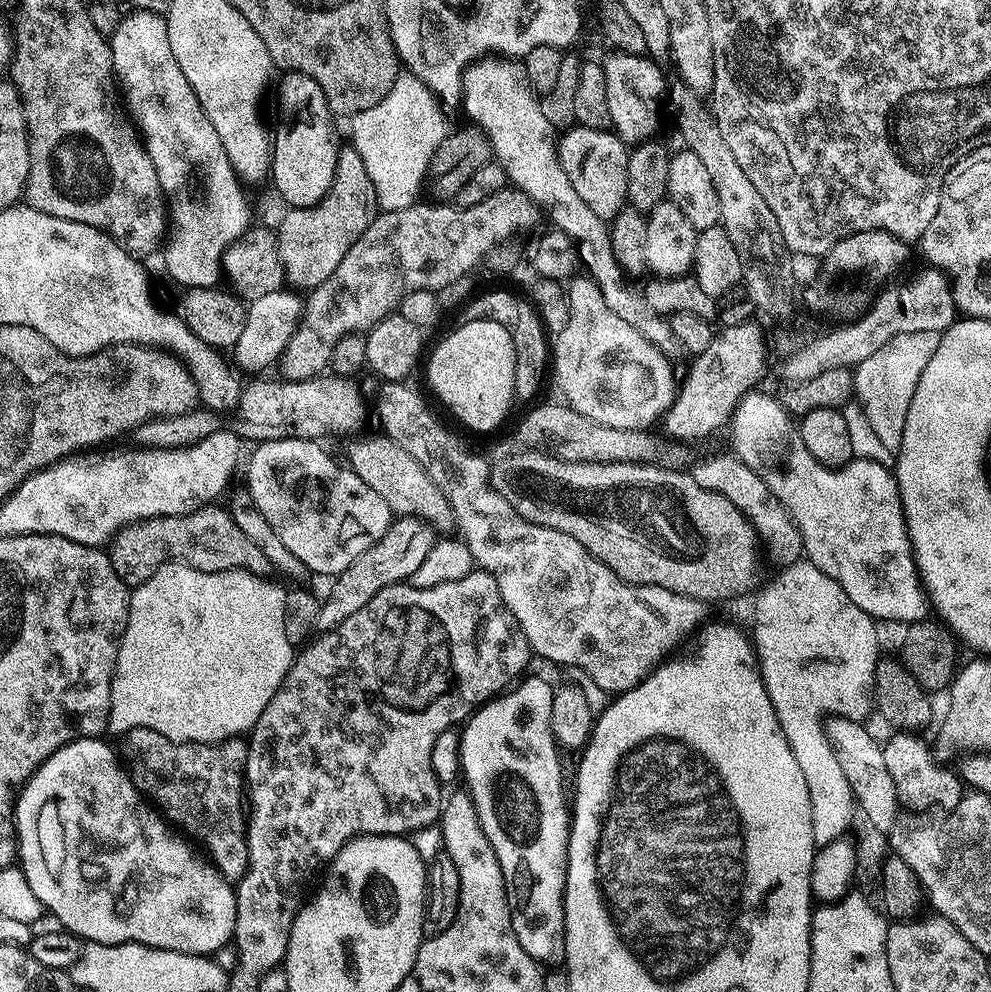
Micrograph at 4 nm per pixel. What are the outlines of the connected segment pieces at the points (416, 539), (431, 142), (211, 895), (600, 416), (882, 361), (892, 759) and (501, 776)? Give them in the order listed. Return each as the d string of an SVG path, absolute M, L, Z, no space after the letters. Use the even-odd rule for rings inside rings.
M418 516L393 519L386 534L382 534L382 538L378 538L378 542L374 542L374 546L370 546L366 554L354 558L354 562L350 562L350 566L346 566L346 570L342 570L331 581L332 589L329 590L328 597L320 600L315 631L329 632L331 628L346 622L350 614L362 610L362 606L366 606L366 602L370 602L370 598L374 598L378 590L386 590L386 586L411 578L414 570L418 570L419 564L425 560L426 554L430 554L430 550L436 545L438 536L437 533L432 533L432 528L433 525L428 520Z
M401 74L378 106L370 106L370 110L351 117L351 145L362 154L362 162L366 162L366 174L374 182L376 203L383 211L402 210L421 199L420 183L429 175L438 146L442 146L450 131L443 111L436 95L415 76Z
M73 738L46 762L40 764L28 781L19 789L14 800L14 821L16 824L16 847L18 849L18 867L24 873L34 898L38 898L41 909L56 915L61 929L72 932L81 941L93 944L145 944L151 948L161 948L171 952L181 952L191 956L211 957L224 943L233 939L232 931L236 921L236 889L226 877L217 870L207 855L195 852L193 845L134 786L127 767L121 757L100 738Z
M587 274L577 275L567 285L566 307L568 323L555 333L554 347L550 352L550 368L553 373L556 371L556 384L565 396L561 397L568 407L602 426L618 426L618 430L639 432L647 430L655 420L657 423L678 399L678 380L676 384L672 377L669 357L646 342L638 330L634 330L627 322L622 322L622 318L618 318L618 314L606 306L602 290L598 290L598 286Z
M925 332L922 338L914 338L910 334L898 334L896 340L886 342L882 350L874 350L866 362L857 364L854 369L854 396L859 400L862 410L866 410L866 419L875 431L876 437L897 453L902 446L902 430L906 430L906 410L910 410L910 398L914 398L914 390L918 390L918 378L922 378L922 370L926 370L926 362L934 358L934 350L938 350L939 332Z
M893 731L892 737L883 741L886 770L890 770L890 778L894 778L896 793L900 801L912 810L928 810L924 808L940 808L936 810L951 810L966 795L966 785L951 767L936 761L934 753L928 749L924 740L911 731Z
M530 676L521 679L511 690L505 691L489 700L488 703L480 705L468 717L460 732L460 771L462 780L468 783L466 791L469 798L472 799L472 806L478 816L478 822L486 834L490 846L494 846L494 854L502 866L504 885L508 891L508 902L514 906L512 910L514 934L518 938L518 942L522 942L522 950L526 950L526 954L530 954L541 965L556 966L564 959L564 891L566 890L566 874L568 873L570 808L566 803L566 796L564 800L564 776L560 773L560 758L556 754L556 752L558 753L558 745L551 732L551 702L554 688L553 685L548 685L542 677Z

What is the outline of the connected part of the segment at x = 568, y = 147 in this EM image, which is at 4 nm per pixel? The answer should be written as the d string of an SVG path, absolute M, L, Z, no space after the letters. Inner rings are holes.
M573 126L563 133L558 140L558 155L562 170L566 170L566 178L570 178L570 186L578 190L582 202L598 214L598 218L611 222L628 204L628 153L629 145L625 144L615 131L594 130Z

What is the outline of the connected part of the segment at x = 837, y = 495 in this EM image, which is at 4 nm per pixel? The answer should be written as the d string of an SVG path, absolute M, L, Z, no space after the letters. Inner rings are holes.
M758 391L745 393L732 410L731 451L743 464L750 466L750 470L754 470L758 478L770 486L774 498L786 506L802 534L806 559L818 566L822 574L834 578L834 582L846 590L846 598L850 598L858 610L870 614L877 622L893 620L903 626L919 624L929 615L930 601L916 568L916 558L912 555L912 543L908 537L895 475L873 460L854 458L842 468L827 468L825 464L818 463L814 454L806 450L806 442L802 442L799 427L794 426L793 417L779 399Z

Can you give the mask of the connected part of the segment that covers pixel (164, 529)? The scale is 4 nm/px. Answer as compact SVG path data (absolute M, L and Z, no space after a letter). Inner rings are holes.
M215 503L185 516L159 516L126 526L111 541L110 555L114 570L129 589L146 582L146 578L150 578L150 574L154 574L154 570L163 564L185 564L203 572L242 570L261 578L273 571L266 554L262 554L262 550L258 550L258 546L254 546L254 542L250 542L250 538L246 538L238 526L234 526L227 507Z

